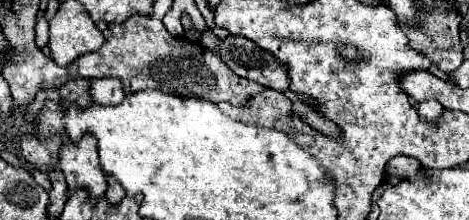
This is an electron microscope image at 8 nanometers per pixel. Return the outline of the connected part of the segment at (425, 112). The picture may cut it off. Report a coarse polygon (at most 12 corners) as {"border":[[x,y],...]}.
{"border":[[437,100],[419,104],[417,112],[423,122],[435,124],[445,108]]}

